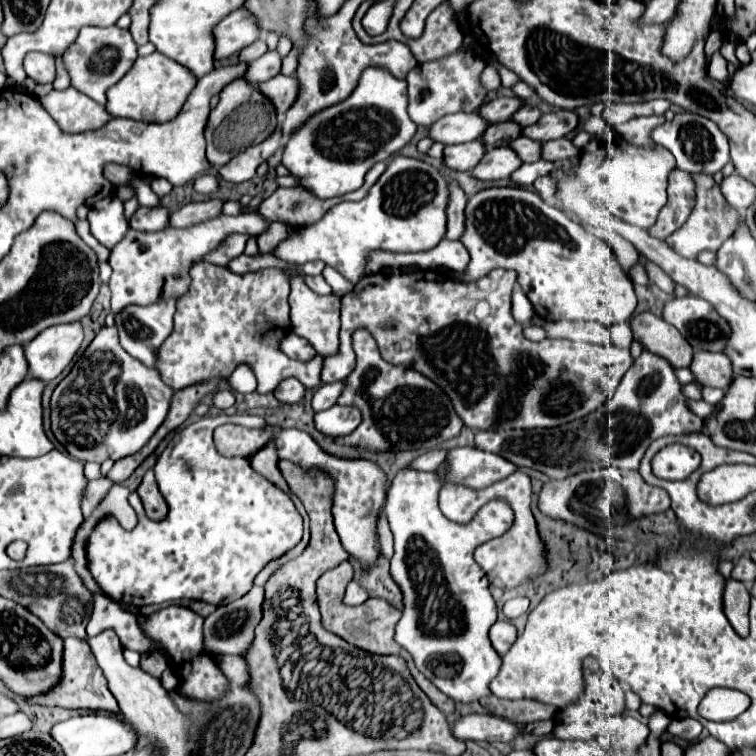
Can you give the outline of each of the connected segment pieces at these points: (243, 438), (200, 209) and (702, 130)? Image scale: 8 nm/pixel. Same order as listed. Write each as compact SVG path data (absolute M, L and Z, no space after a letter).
M225 424L215 429L213 437L218 452L225 458L233 458L233 456L253 456L259 448L263 448L271 440L271 432L275 432L275 426L259 430Z
M207 200L207 202L191 202L169 216L169 226L173 228L189 228L193 224L201 224L209 218L221 214L221 200Z
M681 112L675 114L673 120L659 124L659 128L653 128L649 136L655 144L665 146L677 160L677 168L685 172L703 172L703 174L715 174L729 162L729 142L713 124L709 118L693 114L693 112Z

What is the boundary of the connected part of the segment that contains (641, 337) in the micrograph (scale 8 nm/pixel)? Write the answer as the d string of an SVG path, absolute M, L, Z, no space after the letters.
M641 312L631 316L629 326L633 330L633 340L637 340L643 350L665 356L673 368L687 368L691 364L693 348L677 328L669 326L663 318L651 312Z

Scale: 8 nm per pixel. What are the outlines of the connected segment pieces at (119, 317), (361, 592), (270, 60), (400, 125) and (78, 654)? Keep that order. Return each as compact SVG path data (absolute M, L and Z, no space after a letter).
M175 298L159 300L157 304L149 306L129 306L123 308L119 314L115 314L115 326L119 330L119 342L121 346L139 362L145 366L155 366L155 352L163 344L163 340L173 330L173 314L175 314Z
M353 580L353 582L349 582L349 586L347 586L347 592L345 592L345 600L343 600L343 602L349 604L349 606L357 606L357 604L363 604L367 598L369 598L367 590Z
M267 52L247 66L247 72L243 78L255 86L259 82L265 82L265 80L277 76L279 68L281 68L281 56L277 52Z
M365 68L361 72L361 78L351 92L349 98L341 100L341 104L333 104L329 108L323 108L317 112L317 116L311 116L305 120L307 124L301 124L293 136L289 136L289 142L283 150L281 164L289 170L293 178L299 180L299 186L311 192L313 196L327 200L335 196L343 196L347 192L353 192L361 188L365 174L375 162L389 160L395 152L399 152L415 134L417 124L407 114L407 84L405 80L397 80L391 72L385 68Z
M79 638L63 640L63 670L61 670L61 680L57 682L57 688L51 688L43 696L31 696L29 702L41 704L41 706L71 708L71 710L105 710L111 714L121 714L117 700L109 692L107 680L105 680L101 668L97 666L89 644L85 644L85 640L79 640Z

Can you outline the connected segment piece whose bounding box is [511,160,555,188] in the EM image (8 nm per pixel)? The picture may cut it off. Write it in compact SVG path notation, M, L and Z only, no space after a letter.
M537 160L537 162L531 162L531 164L521 164L521 168L517 168L511 174L511 180L517 186L527 186L529 188L539 176L547 176L553 168L555 168L553 162L547 162L547 160Z

